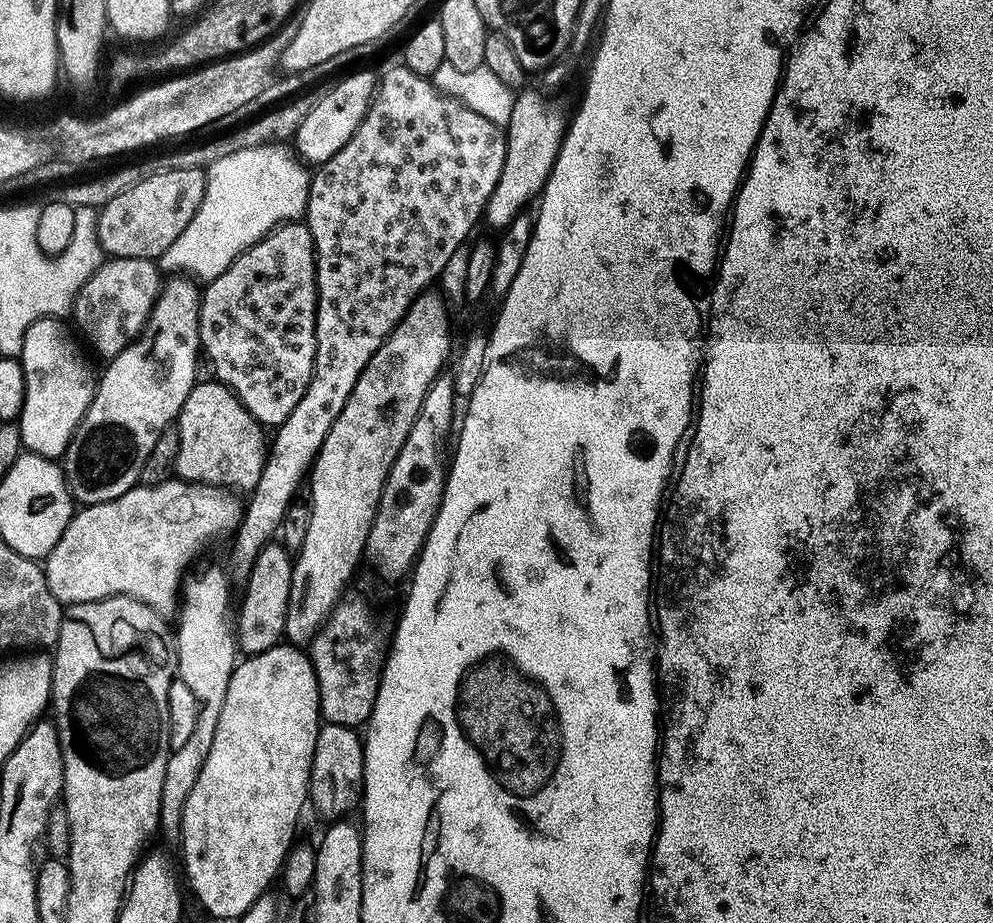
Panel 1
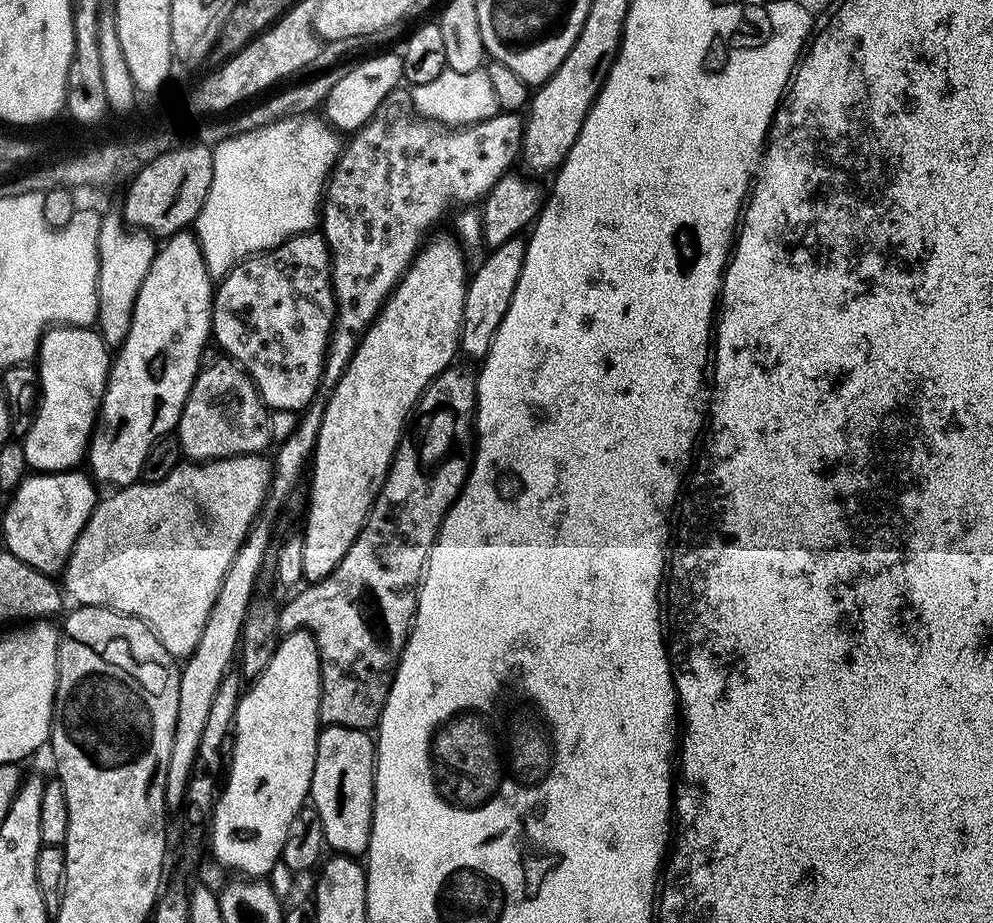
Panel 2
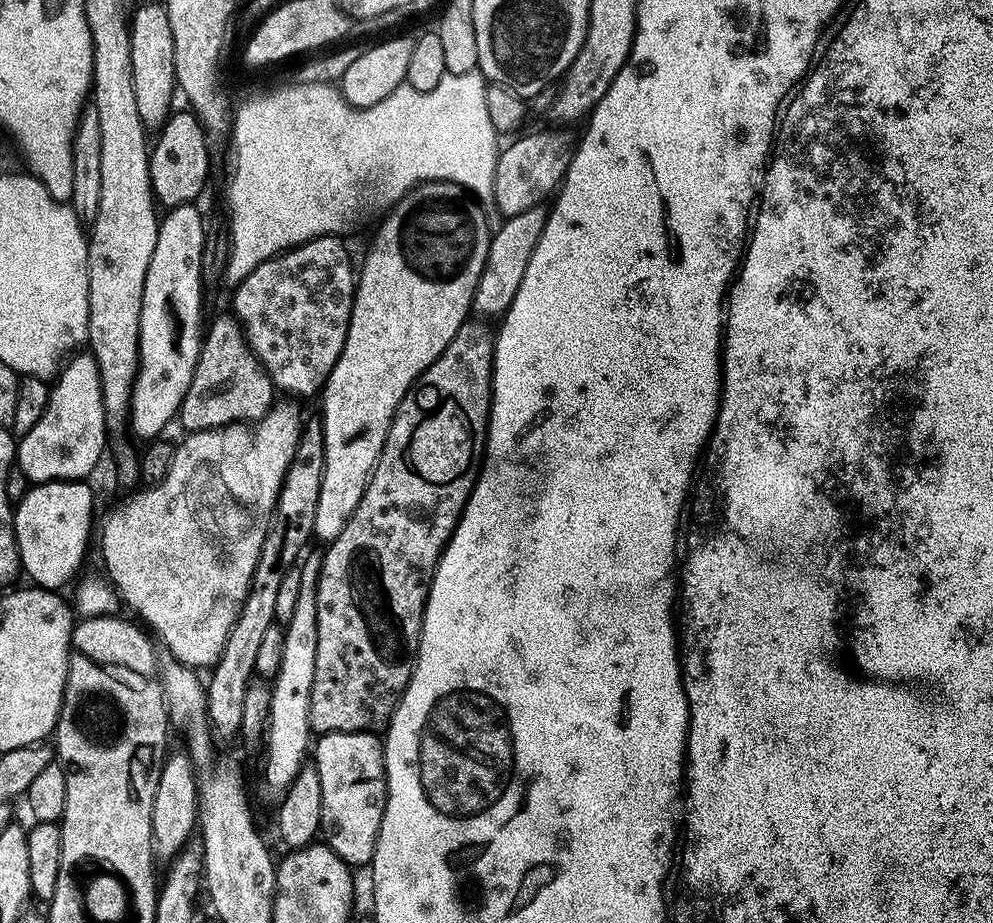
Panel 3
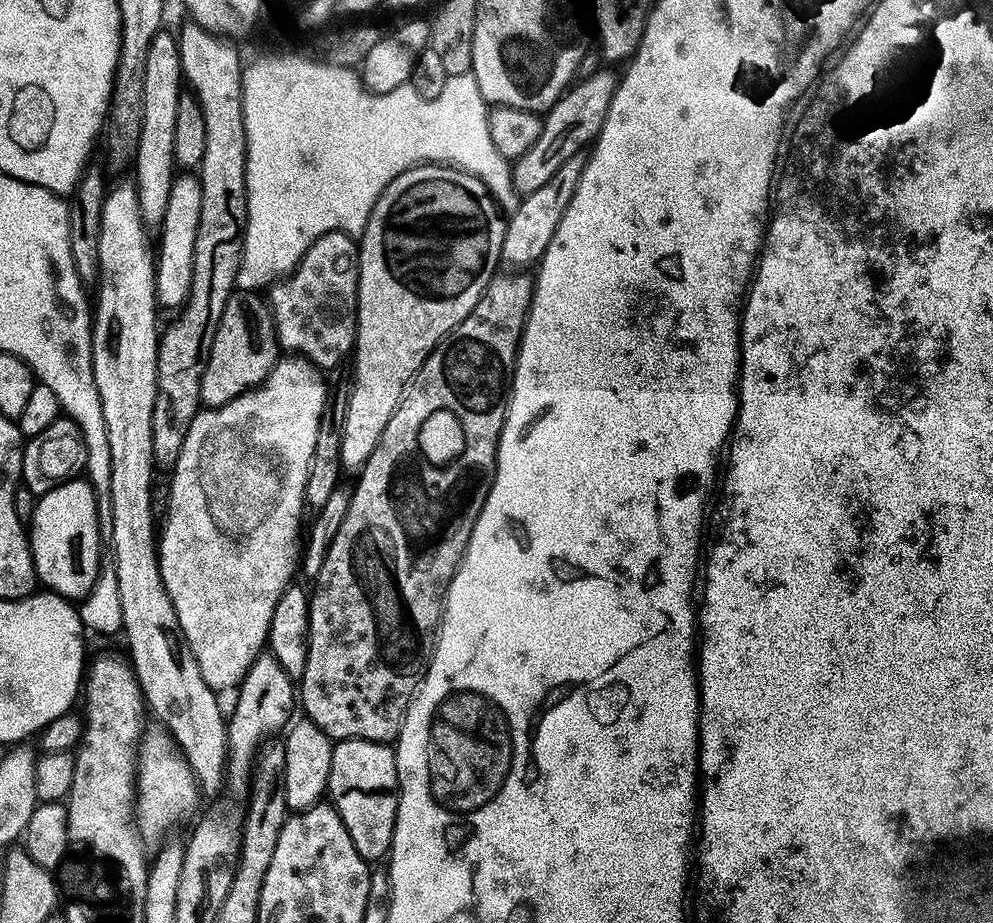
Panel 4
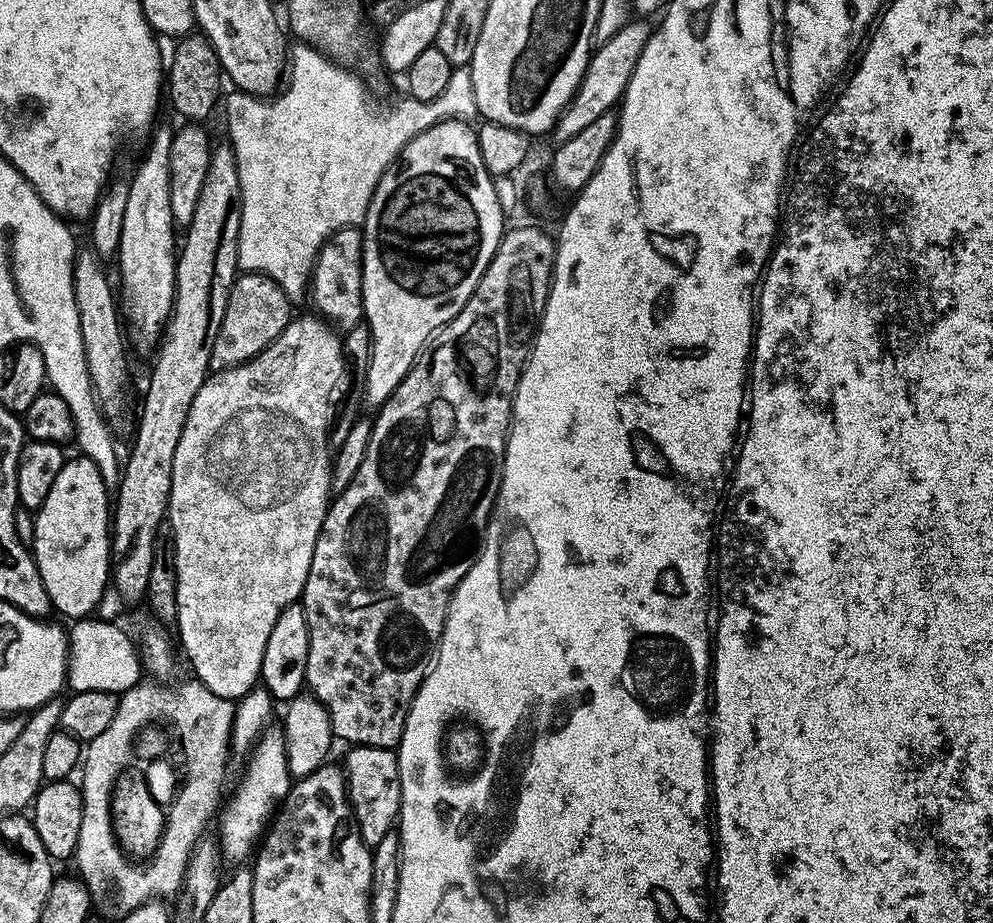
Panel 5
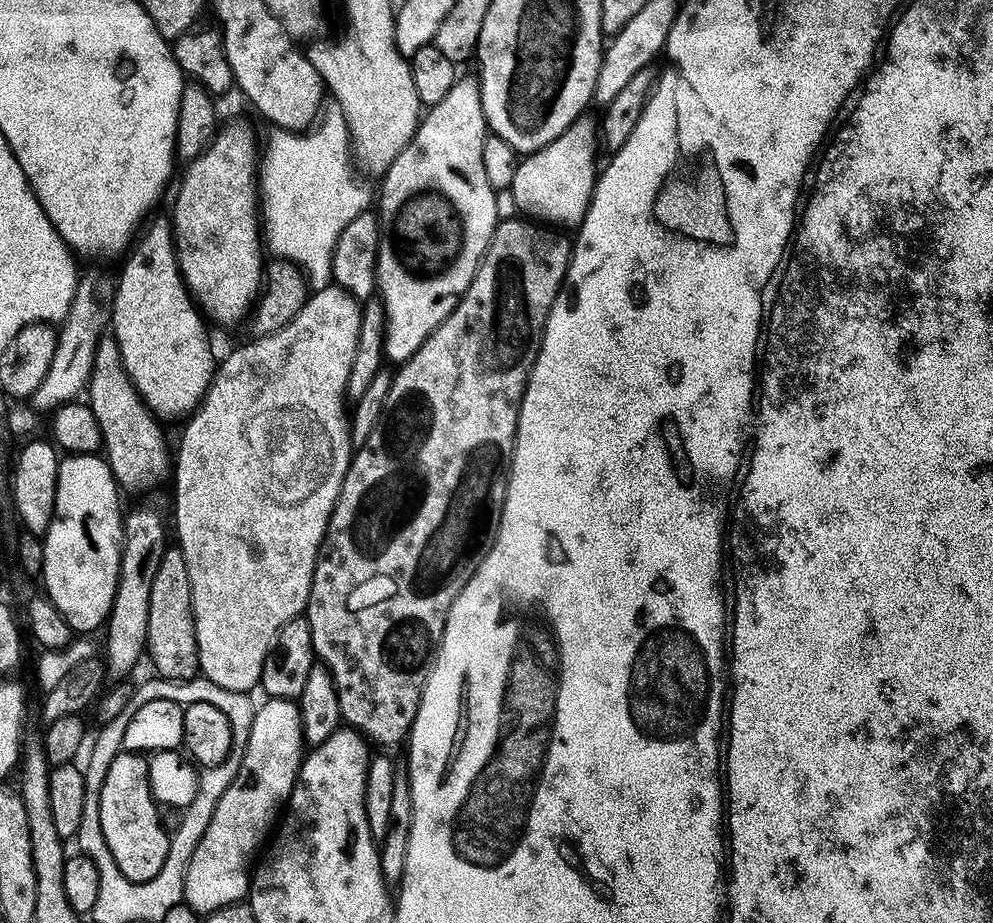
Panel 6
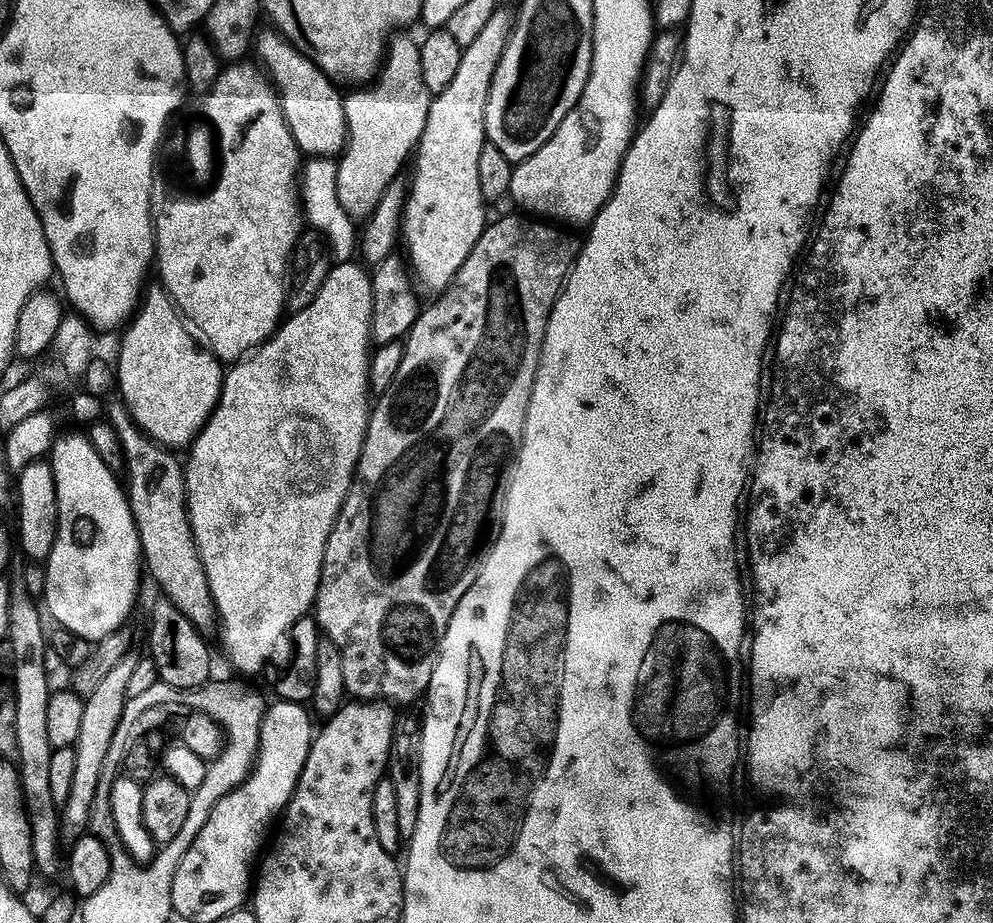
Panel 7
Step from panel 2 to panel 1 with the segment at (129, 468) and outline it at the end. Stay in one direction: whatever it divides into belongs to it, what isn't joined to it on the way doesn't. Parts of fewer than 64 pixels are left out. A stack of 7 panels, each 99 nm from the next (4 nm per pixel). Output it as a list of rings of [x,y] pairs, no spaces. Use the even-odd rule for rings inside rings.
[[[176,274],[171,278],[163,281],[162,287],[156,301],[152,307],[152,313],[148,316],[148,320],[144,323],[144,328],[140,335],[132,341],[131,344],[126,345],[122,351],[112,360],[107,361],[104,376],[99,377],[96,393],[90,402],[90,406],[86,410],[86,414],[82,418],[82,422],[78,422],[78,426],[74,430],[74,434],[70,438],[70,442],[66,446],[62,457],[62,471],[64,479],[68,482],[68,493],[72,495],[73,501],[77,505],[87,506],[90,504],[101,504],[102,502],[110,502],[114,498],[118,498],[122,494],[126,494],[130,489],[137,487],[140,479],[140,471],[142,470],[142,462],[146,462],[146,454],[150,454],[150,450],[154,450],[154,442],[158,442],[158,438],[162,434],[162,430],[166,430],[179,417],[182,410],[182,402],[186,402],[186,398],[196,387],[198,377],[196,377],[196,356],[201,355],[200,351],[200,298],[202,295],[201,289],[198,287],[195,279],[189,278],[184,274]]]

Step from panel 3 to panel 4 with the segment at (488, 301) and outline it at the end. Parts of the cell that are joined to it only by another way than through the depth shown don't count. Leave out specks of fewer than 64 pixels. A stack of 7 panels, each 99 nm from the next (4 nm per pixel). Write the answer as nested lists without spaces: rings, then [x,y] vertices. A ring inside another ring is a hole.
[[[580,154],[562,162],[562,166],[554,170],[550,182],[538,186],[538,190],[527,193],[521,199],[517,210],[507,217],[500,250],[500,259],[505,265],[520,270],[527,267],[526,264],[535,265],[544,255],[544,251],[550,246],[550,238],[554,238],[554,230],[558,230],[558,222],[562,222],[562,214],[566,212],[570,198],[574,196],[574,190],[582,176],[584,162],[585,157]]]

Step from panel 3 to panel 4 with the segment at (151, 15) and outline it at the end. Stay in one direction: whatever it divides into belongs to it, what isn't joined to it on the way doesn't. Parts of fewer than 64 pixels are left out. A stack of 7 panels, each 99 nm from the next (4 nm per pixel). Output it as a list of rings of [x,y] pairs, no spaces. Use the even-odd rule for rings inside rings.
[[[167,30],[156,33],[146,50],[146,72],[142,74],[142,130],[134,157],[134,179],[140,213],[149,229],[159,229],[166,214],[166,198],[174,179],[172,168],[177,165],[174,154],[174,122],[178,122],[178,102],[182,95],[180,46],[175,35]]]

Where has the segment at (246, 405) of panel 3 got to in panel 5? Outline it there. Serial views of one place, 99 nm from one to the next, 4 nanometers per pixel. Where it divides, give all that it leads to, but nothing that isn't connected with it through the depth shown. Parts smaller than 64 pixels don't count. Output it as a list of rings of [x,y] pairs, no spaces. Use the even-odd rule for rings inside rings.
[[[244,272],[237,275],[234,286],[230,290],[230,298],[226,302],[226,314],[222,314],[222,326],[214,338],[211,371],[218,373],[226,368],[233,368],[254,359],[266,350],[286,330],[286,326],[294,319],[293,301],[268,276],[261,272]]]

